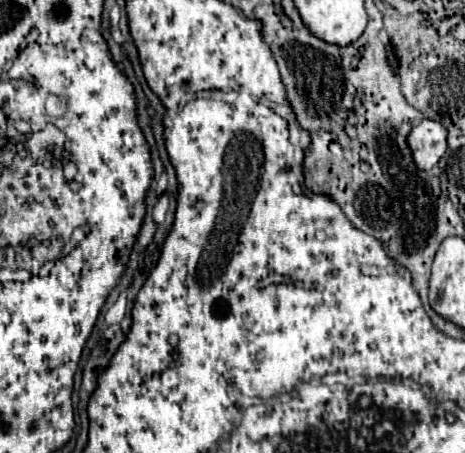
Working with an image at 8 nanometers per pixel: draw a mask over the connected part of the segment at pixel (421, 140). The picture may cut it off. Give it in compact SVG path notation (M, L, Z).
M421 120L407 136L411 158L419 170L431 170L447 150L447 134L439 122Z

